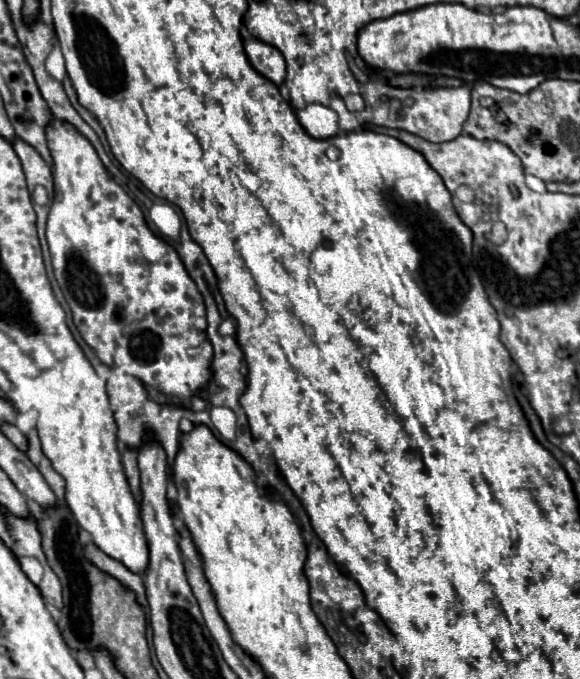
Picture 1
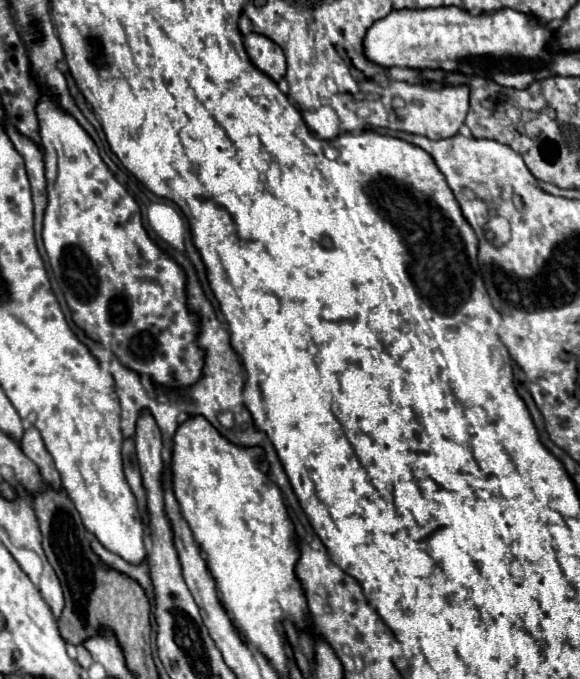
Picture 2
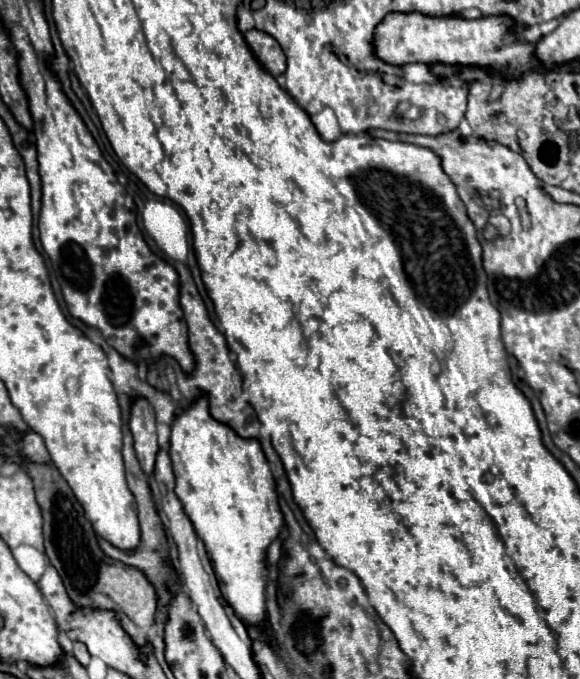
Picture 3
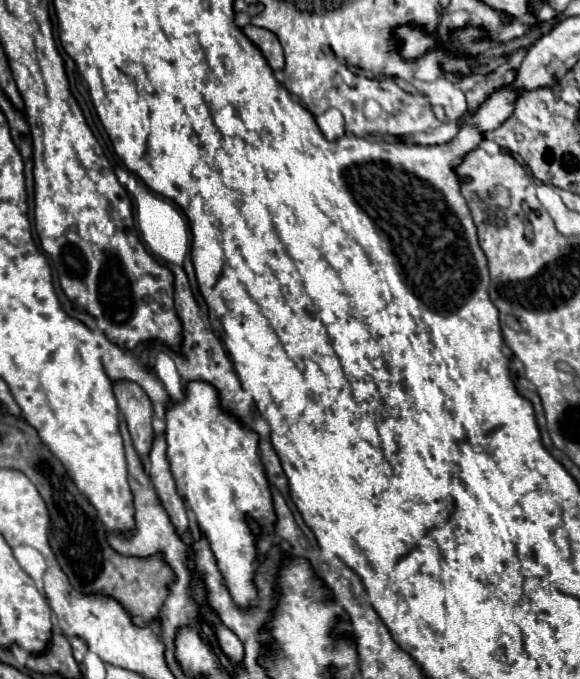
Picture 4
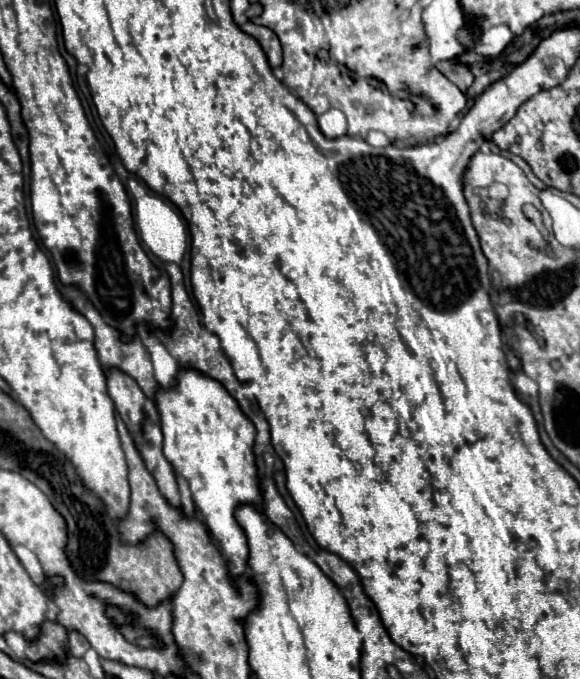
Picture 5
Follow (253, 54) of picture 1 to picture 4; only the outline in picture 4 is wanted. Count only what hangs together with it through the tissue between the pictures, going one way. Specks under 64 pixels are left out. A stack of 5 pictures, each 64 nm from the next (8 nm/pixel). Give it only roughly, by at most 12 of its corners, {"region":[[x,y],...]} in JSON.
{"region":[[244,26],[242,32],[262,52],[272,70],[284,68],[282,46],[272,32]]}

